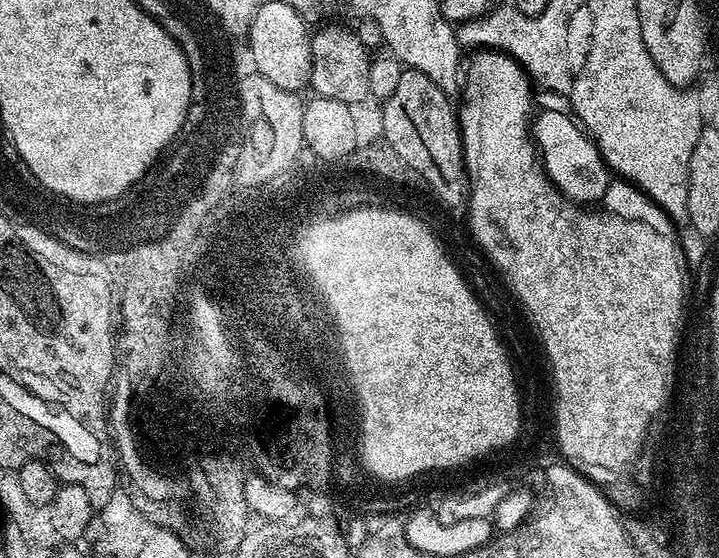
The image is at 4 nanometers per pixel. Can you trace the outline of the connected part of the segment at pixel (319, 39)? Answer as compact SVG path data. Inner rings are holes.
M332 22L311 33L312 79L310 88L316 96L329 96L349 106L356 106L369 95L370 52L351 27Z

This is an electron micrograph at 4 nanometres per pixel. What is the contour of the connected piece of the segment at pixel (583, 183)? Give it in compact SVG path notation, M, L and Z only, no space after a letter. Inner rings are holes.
M546 110L533 119L533 139L544 163L544 171L552 184L573 203L590 206L592 202L603 201L612 181L610 169L605 164L596 143L583 127L567 112Z

